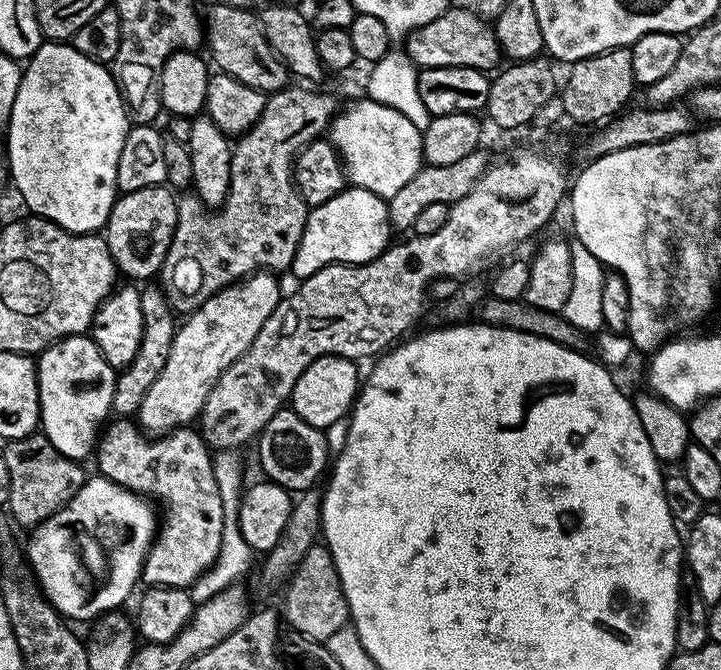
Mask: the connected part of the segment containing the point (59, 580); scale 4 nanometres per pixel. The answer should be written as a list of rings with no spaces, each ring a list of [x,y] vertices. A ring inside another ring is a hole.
[[[93,474],[85,479],[84,485],[76,491],[69,504],[31,529],[28,552],[26,548],[30,572],[32,568],[39,591],[61,616],[69,621],[92,622],[105,613],[117,611],[121,607],[120,603],[132,591],[137,591],[136,583],[141,583],[144,559],[158,531],[158,516],[152,513],[151,507],[153,505],[137,492],[118,486],[105,476]]]

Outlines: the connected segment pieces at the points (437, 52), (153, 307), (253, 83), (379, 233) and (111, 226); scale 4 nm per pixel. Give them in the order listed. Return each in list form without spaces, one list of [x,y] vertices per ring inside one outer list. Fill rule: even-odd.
[[[468,6],[467,8],[449,7],[447,12],[434,18],[434,22],[426,22],[426,26],[409,34],[406,44],[408,44],[408,56],[416,63],[417,69],[462,66],[463,68],[492,70],[497,67],[495,64],[502,60],[495,27]]]
[[[144,286],[140,288],[140,301],[142,302],[142,342],[138,342],[138,352],[130,366],[119,369],[114,398],[112,399],[112,412],[120,418],[132,418],[137,415],[142,406],[142,398],[146,398],[150,386],[154,386],[158,374],[162,374],[162,366],[166,366],[166,358],[170,358],[170,346],[174,346],[176,329],[178,327],[177,313],[168,307],[168,301],[159,287]]]
[[[223,2],[210,5],[208,12],[206,8],[206,48],[207,44],[211,63],[215,67],[217,64],[220,67],[217,69],[223,75],[232,76],[238,82],[265,94],[281,92],[289,87],[288,68],[270,46],[255,11],[226,6]]]
[[[348,186],[330,202],[311,209],[308,221],[294,254],[291,275],[303,278],[314,275],[328,264],[365,264],[383,254],[393,239],[394,229],[388,221],[387,199],[370,190]]]
[[[171,187],[143,188],[117,195],[114,206],[103,226],[102,235],[108,244],[117,269],[129,276],[132,282],[148,282],[164,265],[170,242],[174,238],[174,226],[178,218],[178,196]]]

